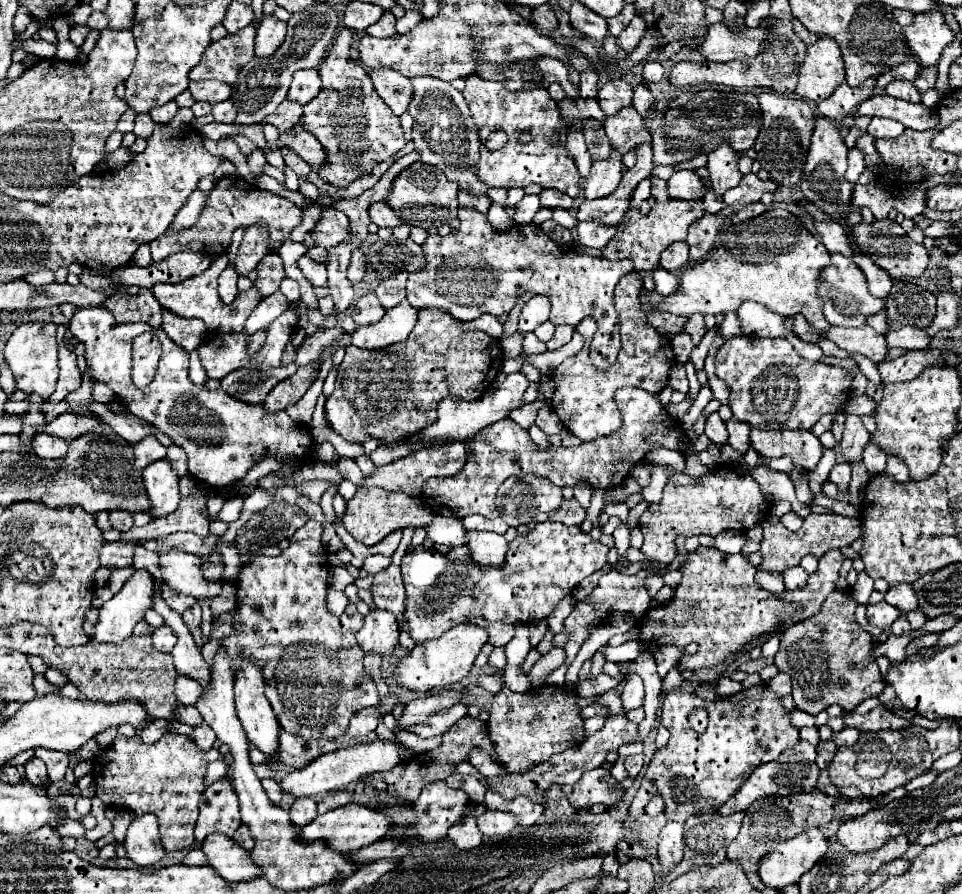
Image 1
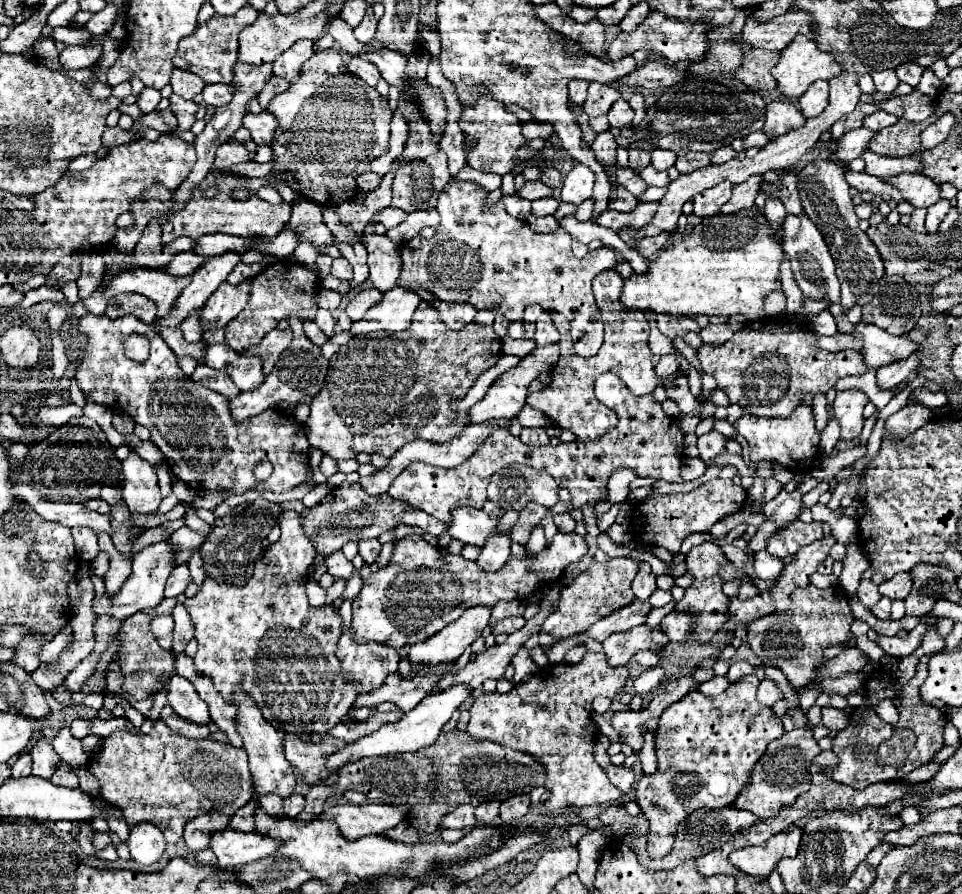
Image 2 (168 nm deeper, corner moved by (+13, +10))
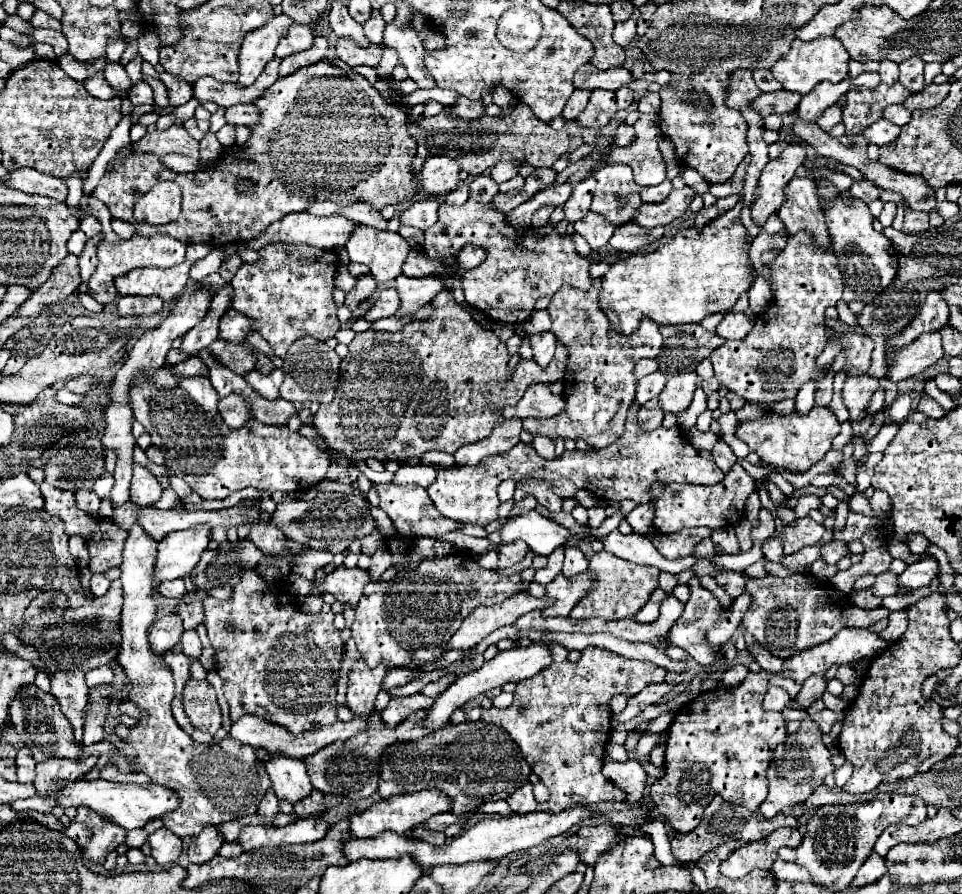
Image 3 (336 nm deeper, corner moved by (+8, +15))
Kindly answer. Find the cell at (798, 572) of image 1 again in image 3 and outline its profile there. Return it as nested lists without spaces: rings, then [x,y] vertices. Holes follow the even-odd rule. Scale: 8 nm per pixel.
[[[771,537],[771,539],[767,539],[765,543],[763,543],[763,555],[765,555],[765,559],[769,559],[769,561],[783,561],[783,549],[781,549],[781,539],[779,537]]]

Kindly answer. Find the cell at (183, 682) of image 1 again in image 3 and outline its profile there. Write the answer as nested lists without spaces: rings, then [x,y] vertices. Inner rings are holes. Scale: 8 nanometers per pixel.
[[[187,679],[183,687],[183,707],[195,729],[215,735],[221,727],[221,709],[215,689],[209,685],[209,681]]]

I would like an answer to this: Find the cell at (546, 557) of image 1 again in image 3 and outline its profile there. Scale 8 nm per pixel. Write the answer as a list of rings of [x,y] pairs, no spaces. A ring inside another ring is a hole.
[[[455,553],[429,557],[419,563],[417,569],[403,569],[391,581],[369,581],[363,589],[363,595],[355,609],[355,623],[351,625],[353,639],[357,643],[359,653],[367,661],[369,667],[377,663],[385,663],[387,669],[393,667],[419,667],[425,661],[437,659],[443,651],[451,635],[461,627],[461,621],[479,605],[495,605],[505,597],[521,591],[521,575],[501,575],[499,571],[489,571],[477,565],[471,555]]]

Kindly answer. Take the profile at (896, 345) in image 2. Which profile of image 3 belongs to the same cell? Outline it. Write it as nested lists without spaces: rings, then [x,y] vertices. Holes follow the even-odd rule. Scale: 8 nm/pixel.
[[[937,331],[925,333],[917,337],[911,345],[891,349],[885,353],[885,367],[887,367],[887,377],[879,379],[879,385],[885,390],[885,404],[890,406],[898,395],[897,381],[917,375],[923,369],[931,367],[943,357],[943,347],[941,347],[941,335]]]

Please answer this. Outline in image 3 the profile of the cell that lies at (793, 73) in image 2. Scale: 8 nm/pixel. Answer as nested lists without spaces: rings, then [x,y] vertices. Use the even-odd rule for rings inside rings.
[[[819,37],[815,41],[795,39],[791,43],[789,53],[781,61],[777,61],[771,67],[771,71],[773,71],[773,77],[787,91],[795,91],[799,95],[807,95],[821,81],[833,81],[833,83],[843,81],[847,77],[847,71],[849,71],[847,65],[849,65],[849,53],[841,45],[841,41],[837,41],[835,37]]]

